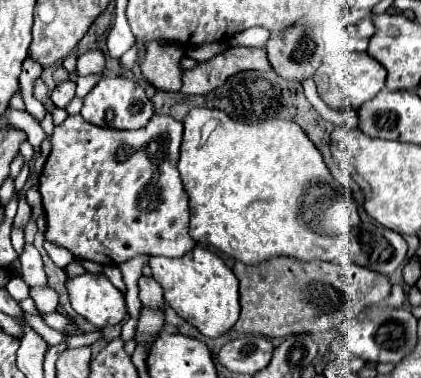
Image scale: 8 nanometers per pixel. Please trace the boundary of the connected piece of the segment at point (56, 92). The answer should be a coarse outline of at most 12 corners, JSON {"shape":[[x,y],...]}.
{"shape":[[64,81],[52,89],[50,99],[66,109],[74,97],[76,83]]}

